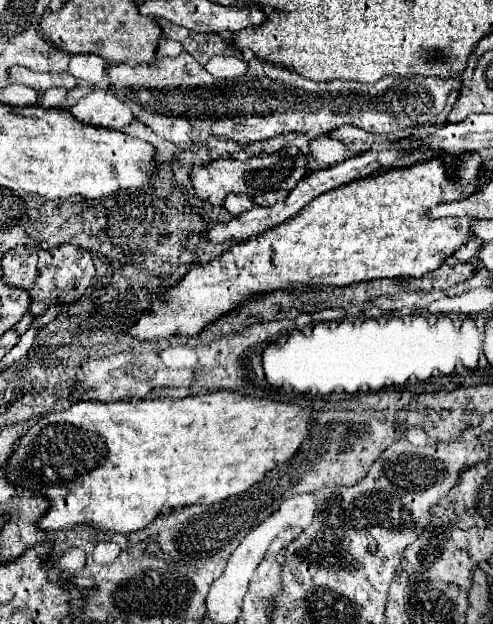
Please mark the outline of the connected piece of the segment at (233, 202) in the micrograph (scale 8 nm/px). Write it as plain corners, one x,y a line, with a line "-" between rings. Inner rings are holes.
228,194
226,202
224,202
224,208
226,208
230,214
234,214
234,216
250,210
252,206
254,206
254,202
252,202
252,198
250,198
248,194

